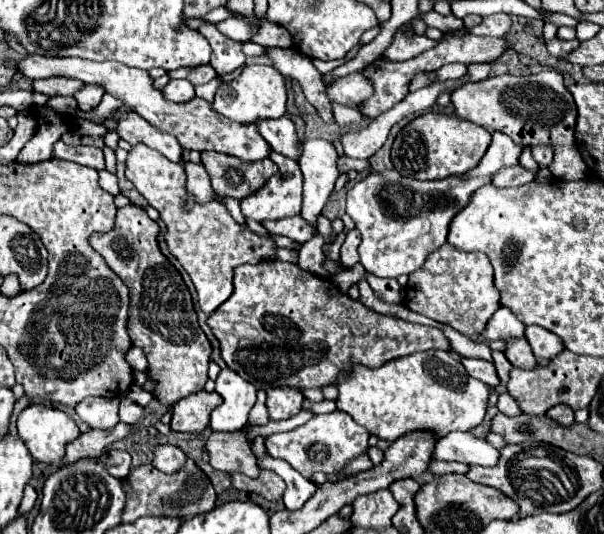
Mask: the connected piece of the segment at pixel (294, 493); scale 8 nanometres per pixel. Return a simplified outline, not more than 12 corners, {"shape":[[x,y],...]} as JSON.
{"shape":[[270,454],[258,466],[286,482],[282,500],[288,510],[316,492],[316,486],[284,460]]}

